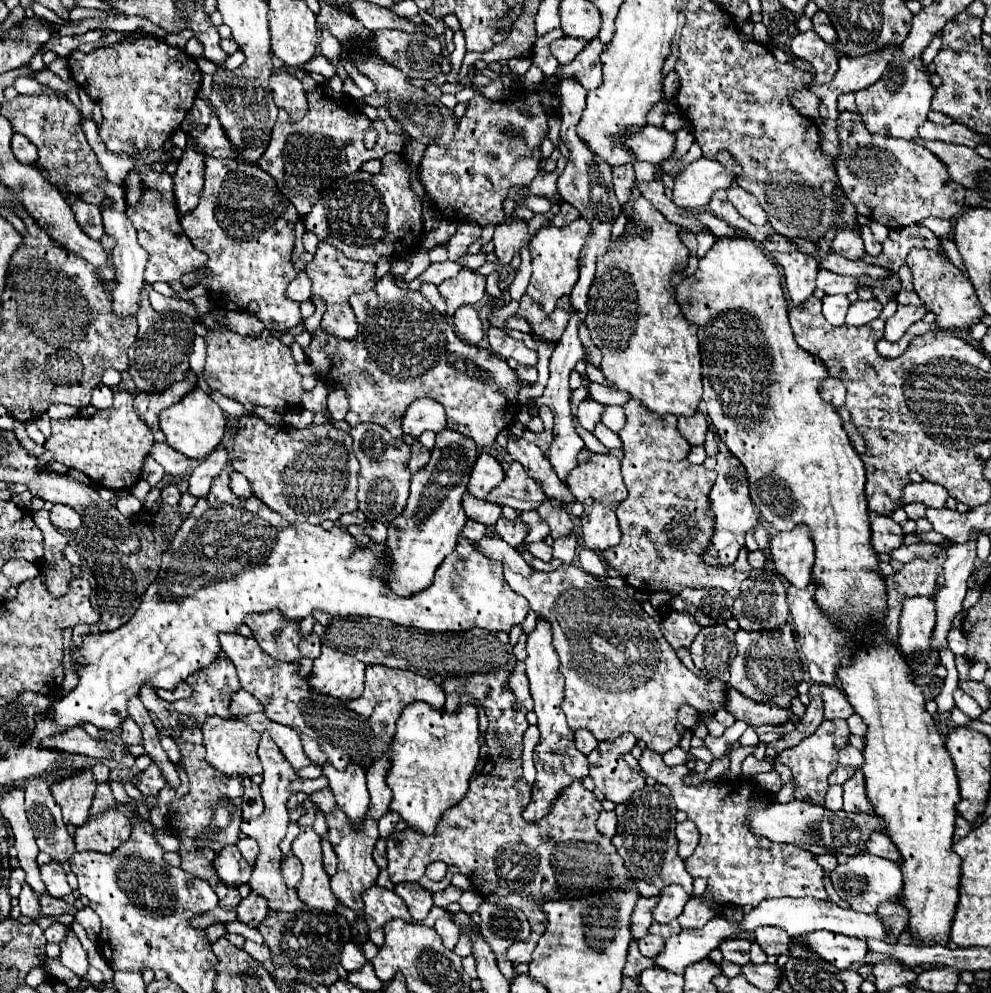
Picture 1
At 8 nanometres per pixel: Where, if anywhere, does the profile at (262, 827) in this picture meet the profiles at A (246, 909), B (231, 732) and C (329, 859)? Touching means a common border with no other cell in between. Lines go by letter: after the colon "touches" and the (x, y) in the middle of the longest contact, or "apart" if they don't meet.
A: touches (262, 897)
B: touches (257, 754)
C: apart

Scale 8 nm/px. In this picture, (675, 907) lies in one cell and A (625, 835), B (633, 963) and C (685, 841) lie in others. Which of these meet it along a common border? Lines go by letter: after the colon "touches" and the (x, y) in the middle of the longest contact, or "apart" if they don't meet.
A: touches (678, 885)
B: apart
C: apart

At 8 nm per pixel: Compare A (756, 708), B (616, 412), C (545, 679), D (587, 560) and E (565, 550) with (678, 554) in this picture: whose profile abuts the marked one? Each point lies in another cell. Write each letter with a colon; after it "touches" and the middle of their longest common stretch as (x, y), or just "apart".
A: apart
B: touches (625, 419)
C: apart
D: touches (603, 560)
E: apart

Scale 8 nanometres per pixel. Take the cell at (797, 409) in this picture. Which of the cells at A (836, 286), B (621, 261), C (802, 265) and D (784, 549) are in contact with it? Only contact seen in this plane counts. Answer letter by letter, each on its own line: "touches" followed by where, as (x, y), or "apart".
A: apart
B: touches (697, 338)
C: touches (778, 266)
D: touches (812, 543)

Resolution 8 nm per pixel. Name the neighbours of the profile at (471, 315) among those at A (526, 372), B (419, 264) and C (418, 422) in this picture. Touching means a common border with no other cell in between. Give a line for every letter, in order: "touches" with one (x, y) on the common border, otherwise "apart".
A: apart
B: apart
C: apart

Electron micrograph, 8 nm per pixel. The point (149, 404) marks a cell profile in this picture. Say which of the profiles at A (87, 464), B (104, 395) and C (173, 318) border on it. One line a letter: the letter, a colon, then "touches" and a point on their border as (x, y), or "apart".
A: touches (137, 413)
B: apart
C: touches (166, 388)

